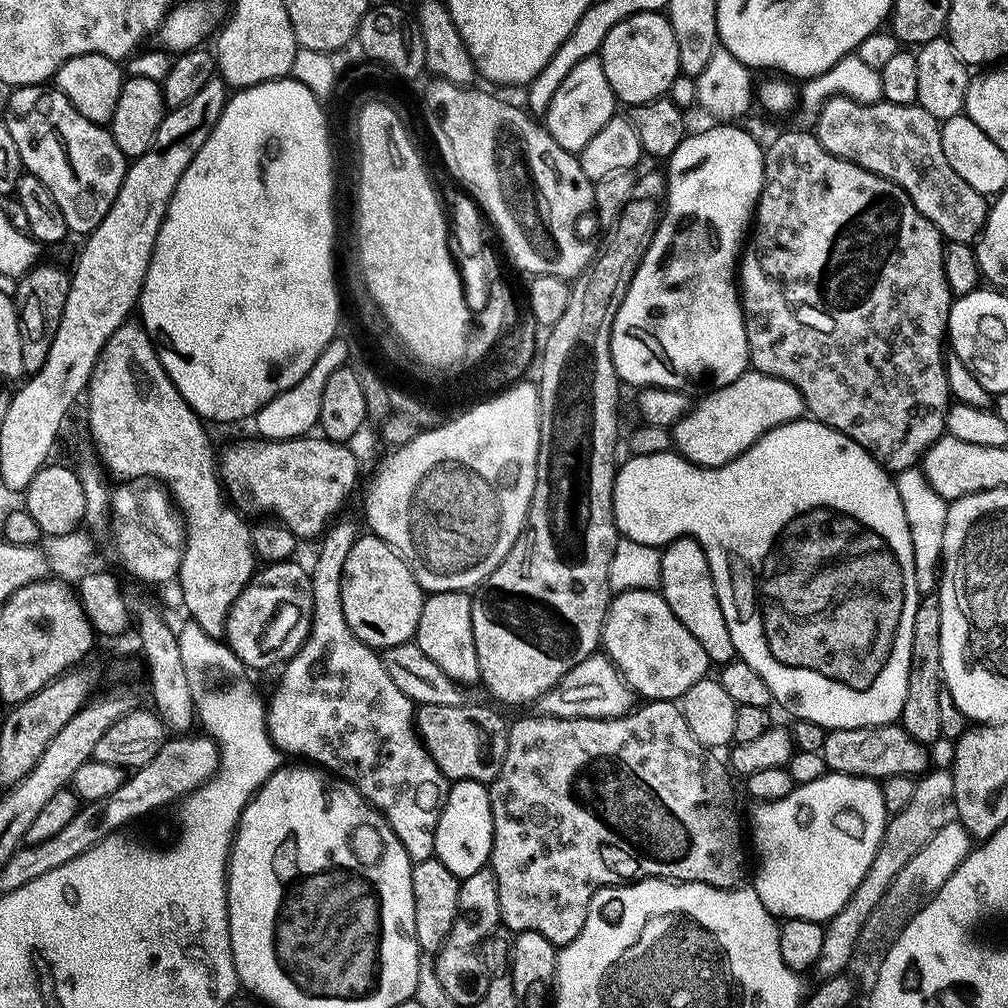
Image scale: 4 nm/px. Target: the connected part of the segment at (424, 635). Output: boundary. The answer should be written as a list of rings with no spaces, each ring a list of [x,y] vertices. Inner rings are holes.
[[[437,592],[424,602],[422,622],[418,622],[414,643],[442,670],[446,677],[461,686],[481,683],[478,646],[474,642],[473,597],[467,592]]]

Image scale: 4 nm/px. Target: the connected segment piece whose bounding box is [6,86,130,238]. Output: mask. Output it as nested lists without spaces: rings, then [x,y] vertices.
[[[41,86],[38,88],[17,88],[11,93],[8,100],[6,115],[11,137],[21,152],[21,161],[24,163],[23,171],[29,176],[38,178],[50,194],[62,206],[62,214],[66,214],[69,233],[80,235],[80,238],[91,236],[92,231],[98,227],[110,214],[118,194],[122,190],[122,182],[126,178],[130,167],[129,161],[118,150],[111,131],[99,124],[92,124],[62,94],[55,86]]]

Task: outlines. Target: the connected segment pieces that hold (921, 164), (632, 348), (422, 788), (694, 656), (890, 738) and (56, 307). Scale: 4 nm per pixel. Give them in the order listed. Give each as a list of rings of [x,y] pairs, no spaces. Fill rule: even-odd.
[[[846,96],[824,101],[814,134],[830,154],[862,166],[894,182],[914,202],[916,209],[952,244],[971,245],[984,230],[990,207],[986,196],[974,190],[950,166],[942,147],[941,121],[919,106],[894,106],[887,102],[860,104]]]
[[[722,126],[726,128],[712,128],[709,132],[700,132],[695,136],[695,134],[689,135],[683,142],[682,146],[678,146],[678,150],[672,155],[671,160],[667,161],[666,168],[666,207],[662,212],[662,219],[660,222],[660,228],[656,232],[656,237],[654,242],[650,246],[650,250],[646,254],[646,258],[642,262],[642,266],[638,270],[638,274],[634,278],[634,282],[630,286],[630,290],[626,294],[626,302],[622,302],[622,310],[618,310],[618,318],[614,322],[614,330],[612,331],[612,361],[616,367],[616,372],[621,378],[621,381],[625,385],[633,384],[636,390],[643,390],[646,388],[671,388],[673,390],[688,390],[691,384],[709,384],[707,387],[709,389],[715,390],[718,388],[725,388],[730,386],[730,382],[734,382],[738,378],[742,378],[742,374],[749,371],[750,368],[750,357],[748,355],[748,335],[746,334],[746,326],[744,325],[744,306],[742,303],[742,292],[738,287],[738,265],[742,260],[742,249],[746,244],[746,237],[750,232],[750,225],[753,223],[754,217],[756,215],[756,209],[760,202],[760,195],[764,189],[764,158],[766,155],[765,149],[760,148],[760,144],[751,136],[748,132],[743,132],[740,128],[730,128],[734,126]]]
[[[339,524],[323,537],[324,545],[320,548],[320,557],[312,572],[316,603],[312,633],[308,635],[308,641],[302,650],[293,660],[288,661],[283,669],[284,677],[281,678],[272,701],[267,701],[268,735],[285,757],[301,756],[304,759],[301,761],[357,788],[362,798],[384,817],[394,834],[398,834],[413,865],[418,865],[436,855],[436,827],[440,821],[440,809],[446,799],[446,781],[434,758],[430,758],[424,749],[424,743],[415,729],[417,705],[398,690],[383,659],[367,644],[362,643],[346,622],[342,606],[342,582],[346,558],[350,558],[350,550],[354,550],[358,531],[352,524]]]
[[[656,590],[622,592],[613,599],[604,623],[602,648],[637,697],[648,702],[654,700],[683,701],[684,695],[690,690],[694,690],[694,686],[698,686],[698,682],[709,679],[708,668],[713,667],[712,659],[708,657],[706,650],[702,650],[702,646],[694,638],[694,634],[690,634],[690,630],[686,630],[686,626],[682,626],[682,622],[678,622],[674,610],[670,610],[663,595]]]
[[[884,724],[880,728],[829,731],[822,755],[829,773],[885,782],[892,776],[923,777],[930,768],[928,752],[929,749],[915,741],[905,728],[896,724]]]
[[[41,263],[26,275],[18,280],[14,299],[17,308],[18,322],[21,326],[22,338],[22,362],[24,371],[28,374],[35,374],[46,366],[46,358],[50,358],[50,346],[54,346],[54,338],[58,338],[58,326],[62,326],[62,314],[66,314],[66,298],[70,298],[70,286],[72,277],[66,271],[55,268],[52,264]]]

